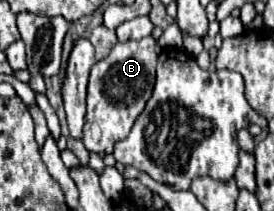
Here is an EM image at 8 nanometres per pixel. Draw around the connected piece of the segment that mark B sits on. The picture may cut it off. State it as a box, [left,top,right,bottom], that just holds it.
[83,36,161,154]

